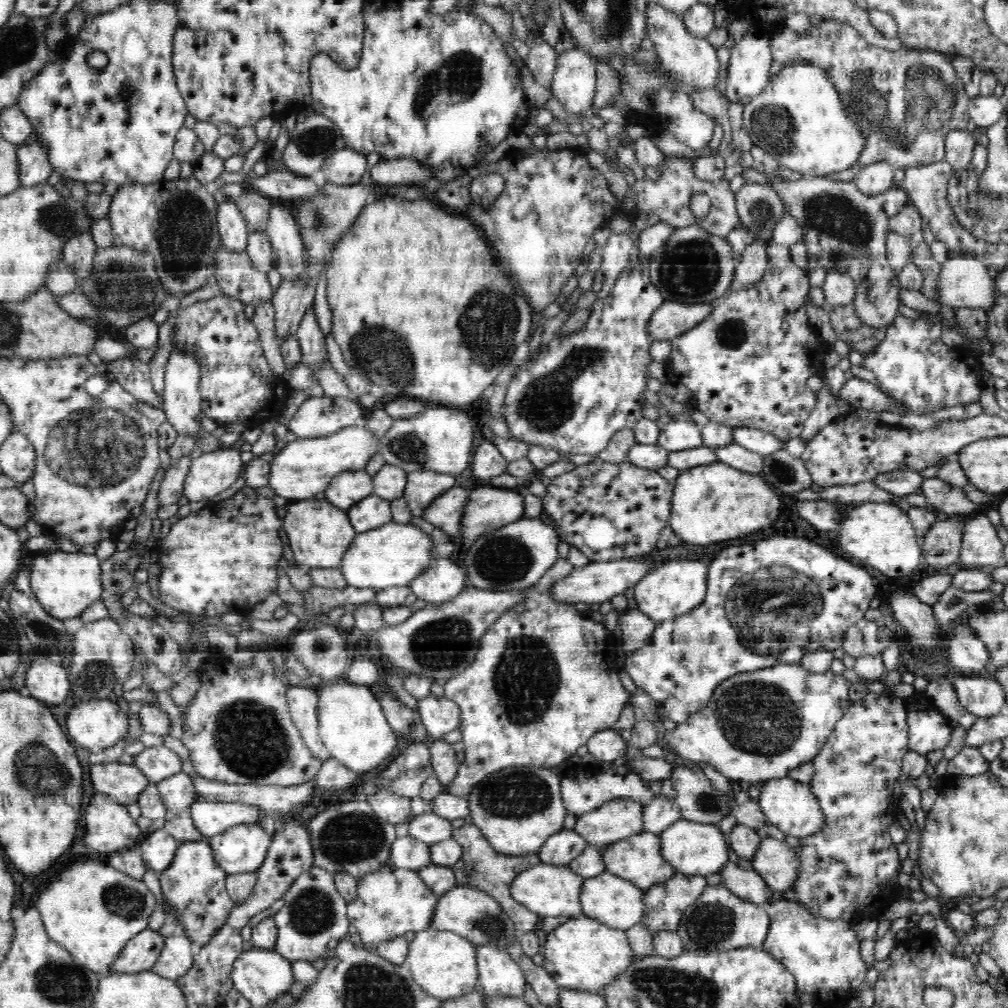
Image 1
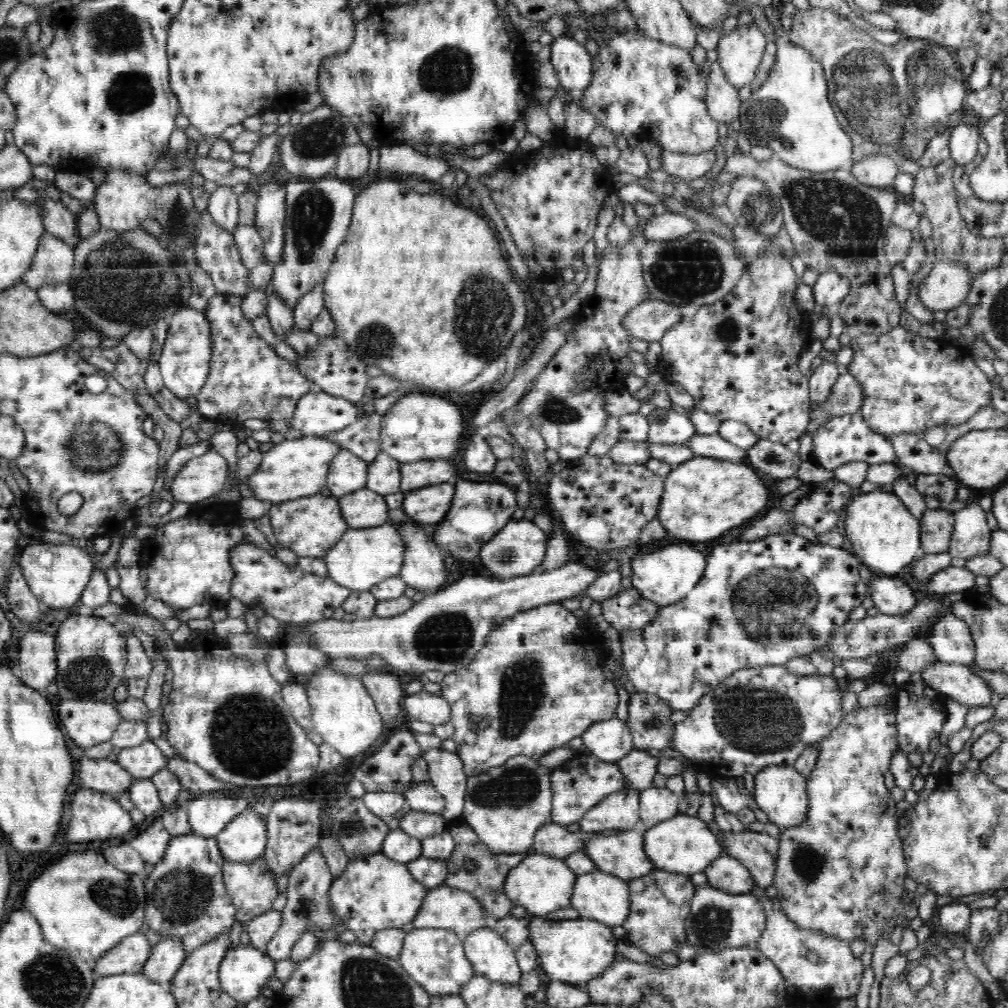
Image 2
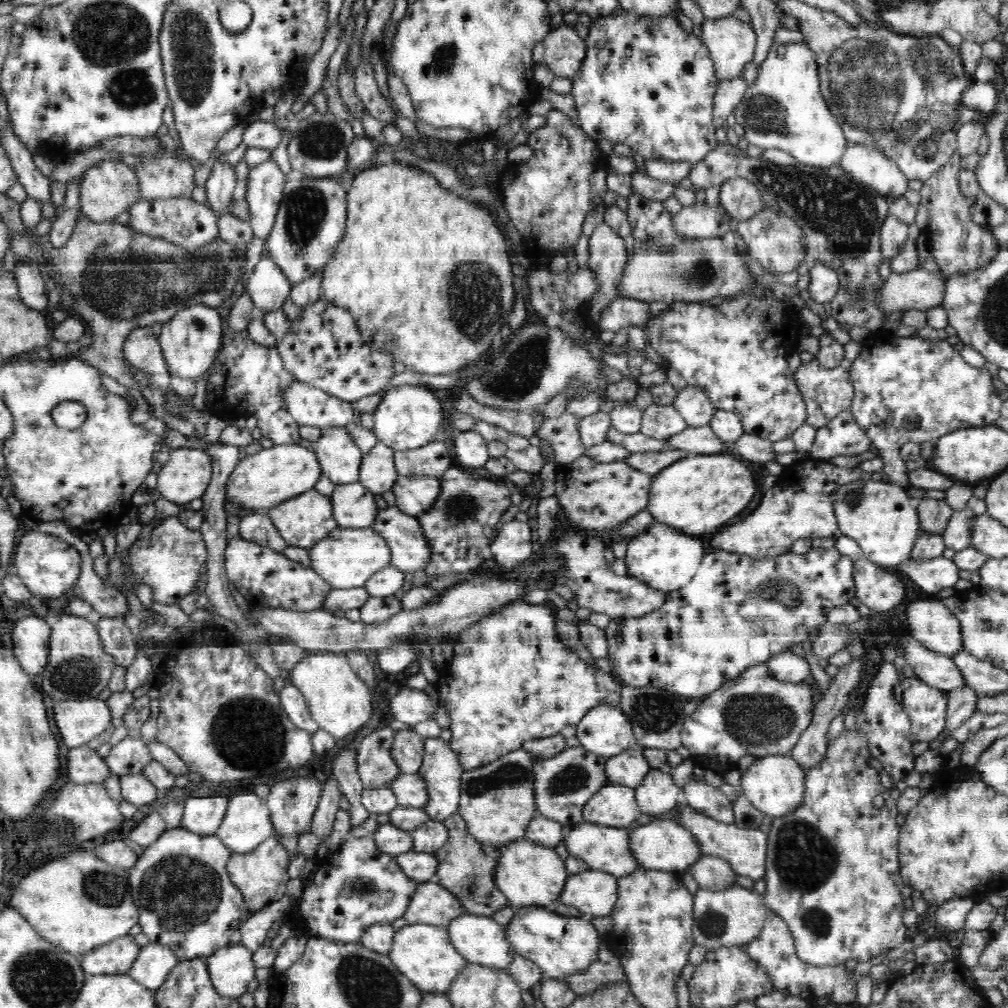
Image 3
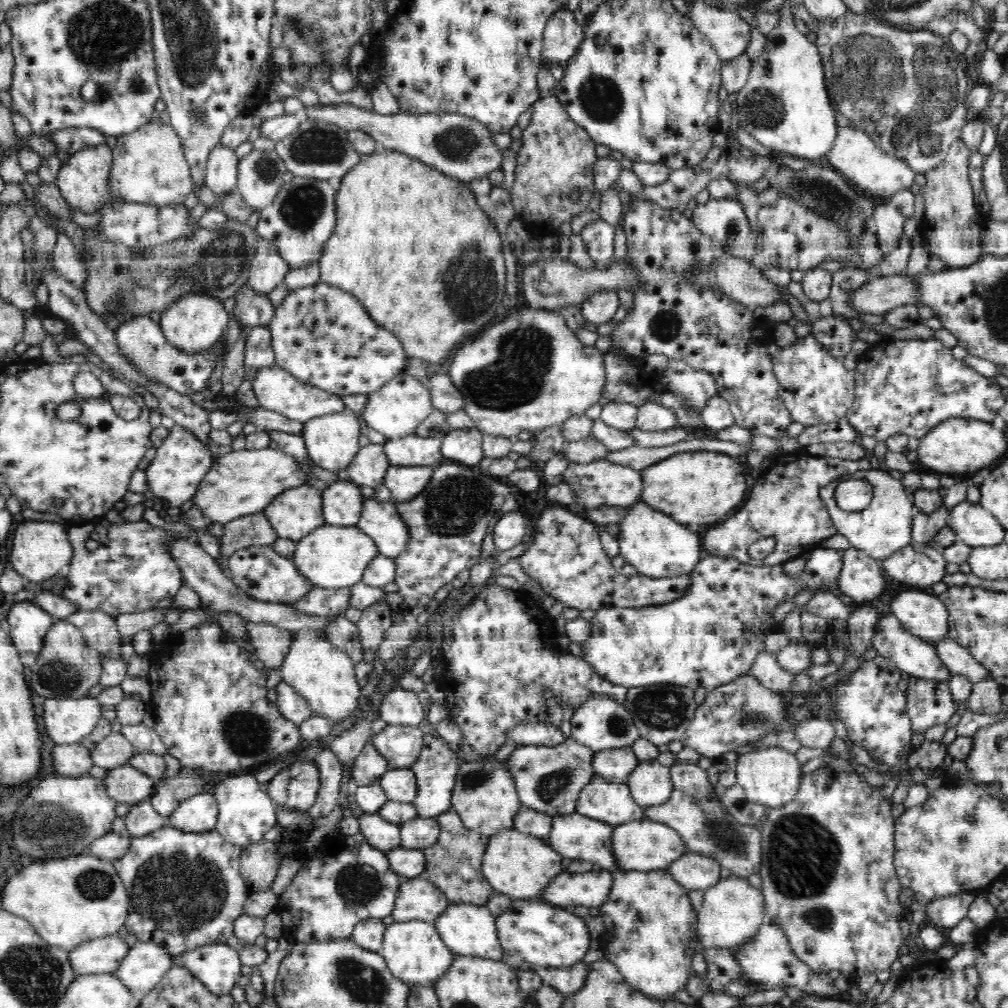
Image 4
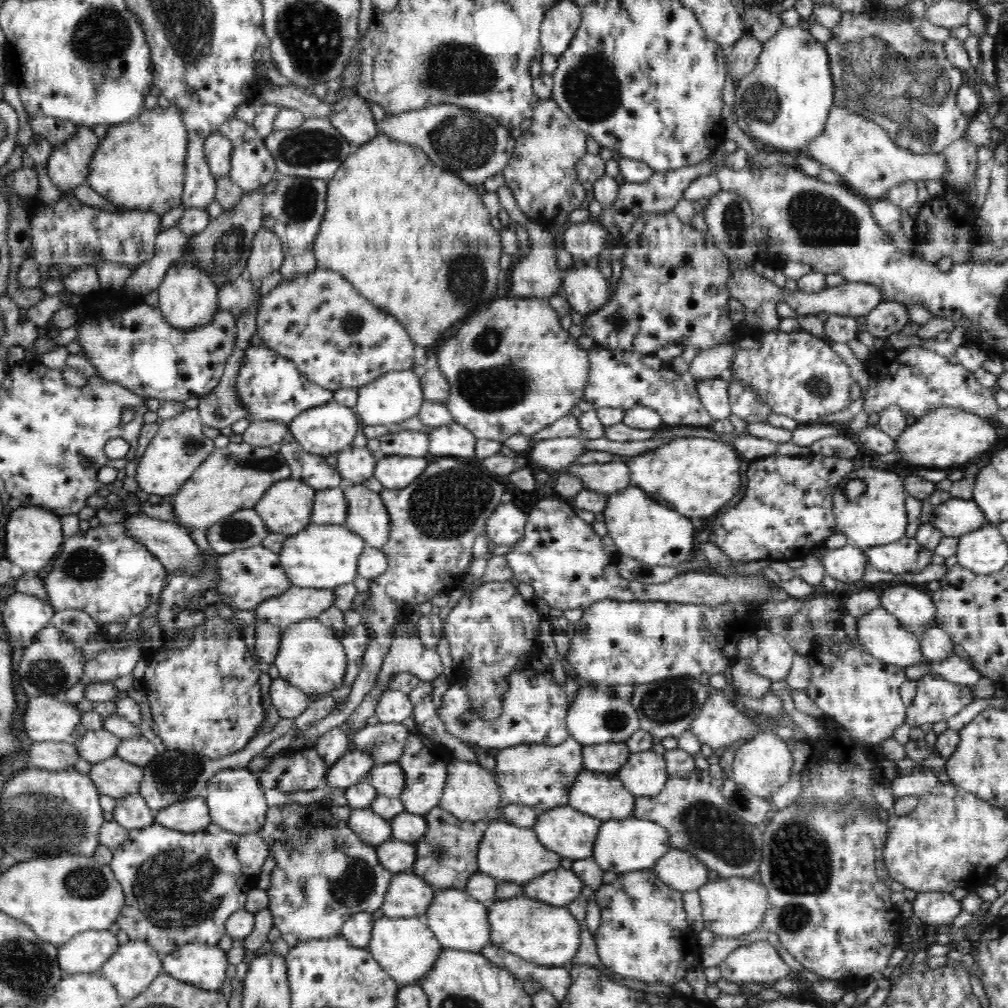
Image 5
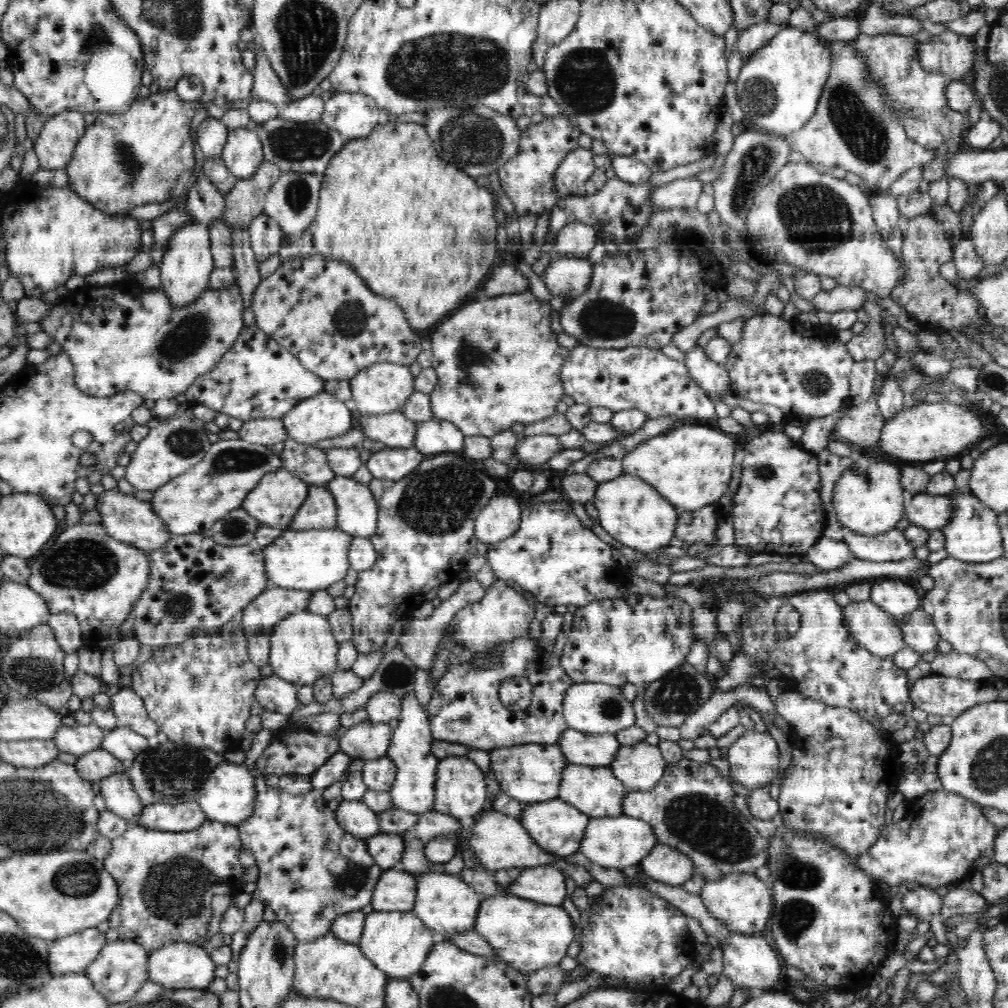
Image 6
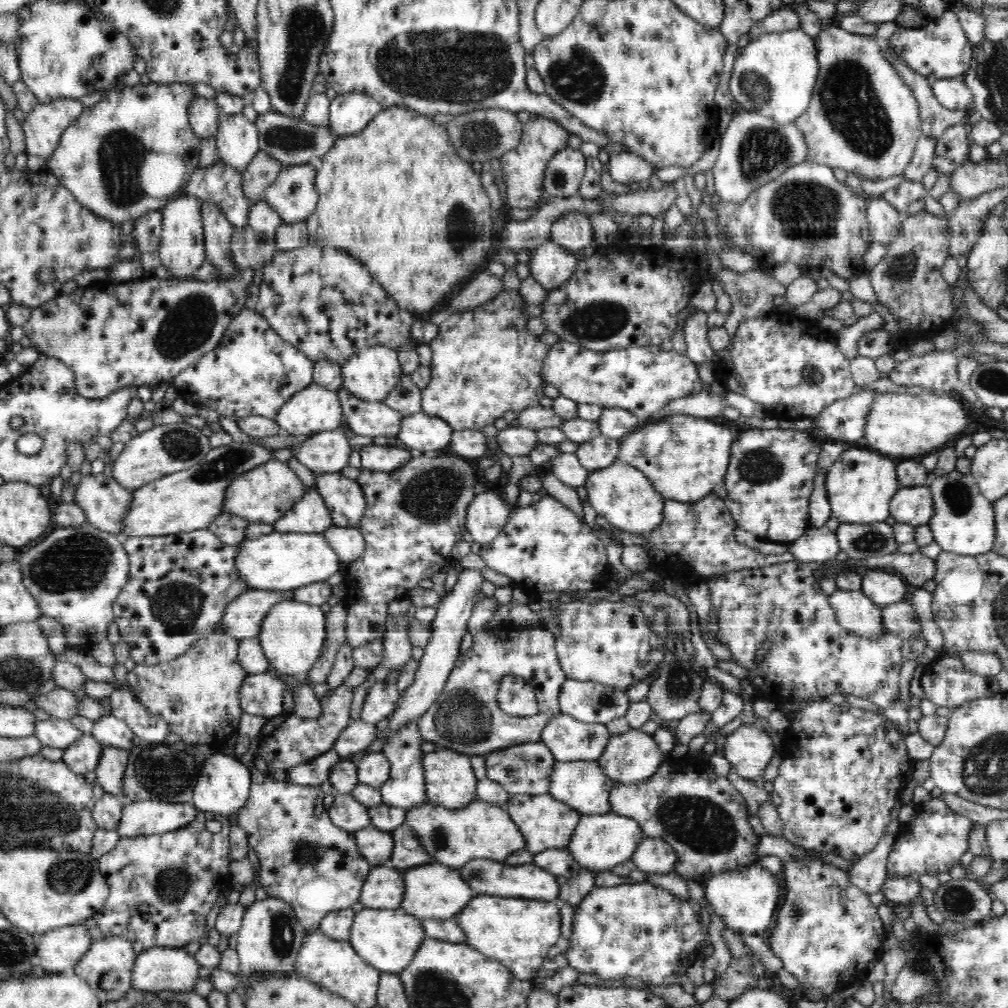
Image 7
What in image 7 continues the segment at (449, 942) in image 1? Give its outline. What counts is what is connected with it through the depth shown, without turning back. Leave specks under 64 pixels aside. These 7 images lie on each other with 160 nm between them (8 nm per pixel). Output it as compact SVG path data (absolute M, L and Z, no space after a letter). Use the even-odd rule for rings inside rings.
M364 907L355 914L347 941L368 964L382 973L396 975L404 971L415 958L424 939L426 933L421 920L408 914L401 907L398 909Z

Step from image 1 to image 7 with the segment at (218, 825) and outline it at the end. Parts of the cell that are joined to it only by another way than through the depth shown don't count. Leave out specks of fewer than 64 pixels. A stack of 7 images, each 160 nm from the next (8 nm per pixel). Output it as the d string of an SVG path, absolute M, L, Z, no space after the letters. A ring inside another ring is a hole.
M162 800L129 802L123 808L120 822L115 828L121 837L170 832L186 826L199 815L193 804Z

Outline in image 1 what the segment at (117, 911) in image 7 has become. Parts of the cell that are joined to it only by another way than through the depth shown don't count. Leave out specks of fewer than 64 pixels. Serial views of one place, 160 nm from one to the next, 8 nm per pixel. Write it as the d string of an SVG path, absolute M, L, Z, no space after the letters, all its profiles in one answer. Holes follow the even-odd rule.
M208 839L180 842L170 866L159 874L162 896L171 912L176 912L179 930L183 930L181 933L191 939L195 948L208 944L235 907L225 887L226 876L214 858Z

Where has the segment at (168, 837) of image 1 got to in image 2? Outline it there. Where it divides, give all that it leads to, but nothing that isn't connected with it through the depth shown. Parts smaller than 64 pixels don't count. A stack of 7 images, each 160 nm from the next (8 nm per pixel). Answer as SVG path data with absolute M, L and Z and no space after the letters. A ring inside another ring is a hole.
M155 820L145 831L136 834L128 843L136 849L145 862L159 863L173 836L166 830L161 820Z

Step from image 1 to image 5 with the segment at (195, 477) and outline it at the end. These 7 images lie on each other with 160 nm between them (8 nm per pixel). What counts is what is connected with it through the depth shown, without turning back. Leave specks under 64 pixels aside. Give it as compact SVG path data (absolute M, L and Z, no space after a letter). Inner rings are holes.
M186 409L174 418L163 419L158 432L140 455L140 461L137 463L135 479L143 497L147 494L172 496L182 490L182 485L191 478L195 468L202 466L204 460L215 449L213 440L203 433L203 428L197 410Z

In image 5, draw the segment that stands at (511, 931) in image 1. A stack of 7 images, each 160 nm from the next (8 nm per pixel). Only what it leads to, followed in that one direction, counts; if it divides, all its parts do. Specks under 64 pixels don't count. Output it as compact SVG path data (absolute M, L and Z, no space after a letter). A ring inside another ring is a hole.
M411 872L395 873L388 887L382 912L388 918L424 916L434 902L435 888Z

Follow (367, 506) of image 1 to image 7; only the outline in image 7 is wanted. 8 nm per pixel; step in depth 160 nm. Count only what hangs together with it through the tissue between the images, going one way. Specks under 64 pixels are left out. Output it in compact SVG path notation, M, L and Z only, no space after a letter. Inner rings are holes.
M315 487L306 489L304 496L282 518L276 520L273 528L277 532L324 533L333 525L331 513L325 499Z

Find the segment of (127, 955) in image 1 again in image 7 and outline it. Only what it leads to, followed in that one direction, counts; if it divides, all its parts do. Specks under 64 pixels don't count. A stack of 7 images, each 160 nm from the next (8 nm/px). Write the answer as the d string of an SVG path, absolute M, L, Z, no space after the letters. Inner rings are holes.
M75 924L37 936L39 966L52 972L66 968L71 972L94 942L88 931L84 924Z

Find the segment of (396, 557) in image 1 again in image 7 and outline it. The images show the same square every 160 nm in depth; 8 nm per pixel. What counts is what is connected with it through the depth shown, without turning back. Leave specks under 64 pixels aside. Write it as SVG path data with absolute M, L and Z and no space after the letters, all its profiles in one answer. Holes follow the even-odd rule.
M274 530L272 534L246 539L236 547L234 566L239 578L243 578L250 589L294 590L313 582L325 581L339 570L339 556L322 533L282 533Z

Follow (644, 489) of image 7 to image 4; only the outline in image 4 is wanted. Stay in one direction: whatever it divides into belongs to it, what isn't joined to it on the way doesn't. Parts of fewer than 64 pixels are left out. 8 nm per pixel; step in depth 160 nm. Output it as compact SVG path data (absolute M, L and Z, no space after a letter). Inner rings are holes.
M642 499L634 506L625 508L625 515L618 523L620 534L617 537L619 554L622 555L638 574L652 579L670 579L693 572L694 566L703 553L700 536L672 517L649 507Z

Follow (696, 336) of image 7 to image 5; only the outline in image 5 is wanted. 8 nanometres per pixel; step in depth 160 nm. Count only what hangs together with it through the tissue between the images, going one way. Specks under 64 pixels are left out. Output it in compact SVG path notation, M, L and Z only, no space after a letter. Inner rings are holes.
M724 378L695 382L702 405L714 421L728 419L731 414L728 383L724 382Z

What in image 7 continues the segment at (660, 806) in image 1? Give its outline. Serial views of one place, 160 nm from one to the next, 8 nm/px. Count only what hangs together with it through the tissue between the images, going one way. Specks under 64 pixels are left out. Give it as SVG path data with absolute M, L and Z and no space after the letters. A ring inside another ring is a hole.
M630 727L624 734L614 734L601 759L596 763L604 770L608 777L618 784L632 785L646 783L648 779L656 775L664 764L666 754L658 749L658 744L652 736L645 734L641 729Z

